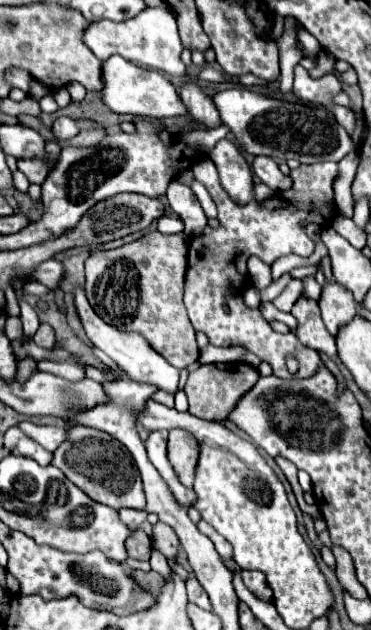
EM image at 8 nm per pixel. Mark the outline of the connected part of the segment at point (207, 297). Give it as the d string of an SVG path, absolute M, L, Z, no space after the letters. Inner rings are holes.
M210 157L196 159L192 165L194 177L208 189L214 197L218 207L220 227L212 229L206 227L202 235L190 239L190 253L188 253L188 273L186 273L186 291L184 303L188 315L192 317L192 325L196 331L204 331L212 345L228 347L228 345L244 345L248 351L258 355L262 361L272 365L272 373L280 375L282 379L290 379L292 373L286 369L286 359L294 357L300 363L296 377L304 379L316 373L316 367L322 365L322 359L314 349L304 347L294 333L276 333L266 319L262 319L258 309L250 309L242 303L242 287L248 279L246 261L250 255L256 255L266 264L273 264L278 257L296 253L300 257L308 257L314 253L314 241L300 229L302 221L316 221L326 225L332 221L334 213L326 207L326 203L334 201L332 195L332 181L338 175L336 163L312 163L300 165L292 171L292 189L276 193L274 197L262 203L250 205L236 205L226 191L220 187L218 171ZM312 213L314 219L310 219ZM228 305L228 311L222 309Z

